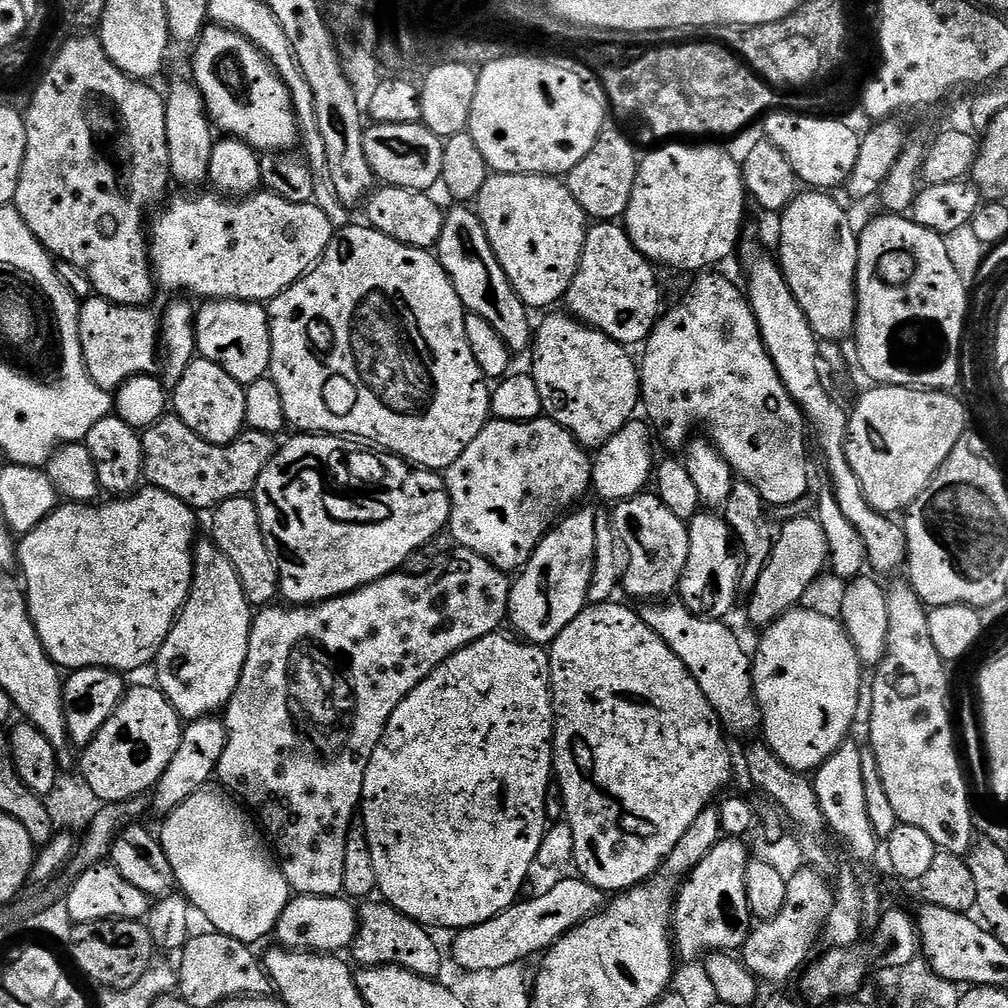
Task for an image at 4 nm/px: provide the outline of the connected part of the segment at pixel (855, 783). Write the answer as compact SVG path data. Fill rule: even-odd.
M851 738L845 740L830 758L814 773L814 783L818 802L822 806L822 814L826 818L831 835L842 840L852 851L856 860L872 862L875 852L882 841L874 834L874 826L870 826L870 814L866 810L866 785L862 783L862 748Z

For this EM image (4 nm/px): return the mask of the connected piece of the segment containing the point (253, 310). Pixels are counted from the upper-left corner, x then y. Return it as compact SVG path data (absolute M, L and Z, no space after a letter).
M210 300L199 305L196 313L196 351L214 362L245 386L265 379L272 367L272 335L268 309L250 300Z

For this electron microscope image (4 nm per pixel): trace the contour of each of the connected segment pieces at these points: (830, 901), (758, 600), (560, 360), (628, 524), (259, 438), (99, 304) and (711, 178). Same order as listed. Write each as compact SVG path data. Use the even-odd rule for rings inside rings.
M800 866L793 876L787 877L786 902L782 910L773 920L757 923L742 949L744 965L751 970L757 981L765 985L784 984L809 963L808 955L820 938L822 940L825 924L836 900L836 892L831 883L828 885L828 880L825 873L816 872L807 866Z
M796 516L788 520L779 529L776 545L767 566L762 570L758 582L748 600L748 620L757 624L760 630L775 623L780 616L791 612L803 601L806 590L825 571L828 564L828 543L819 519L808 516Z
M571 314L564 316L548 316L534 332L534 352L536 361L530 368L530 374L538 386L538 394L542 394L544 412L560 425L585 449L598 450L618 430L622 430L637 415L636 407L642 404L640 395L640 370L637 361L625 345L614 338L582 323Z
M641 494L630 500L619 501L615 506L614 527L626 553L626 567L622 572L622 588L643 602L668 598L677 591L680 575L686 566L690 550L688 524L676 517L659 495Z
M175 414L164 416L143 433L142 439L147 483L174 494L174 498L186 502L194 510L215 510L230 498L255 493L258 478L274 458L278 447L276 436L251 430L230 444L211 444L190 430L190 426Z
M95 294L89 295L87 299L81 303L80 306L80 352L84 355L84 365L86 366L88 373L90 374L92 381L98 386L102 386L102 390L107 392L115 393L122 385L125 384L130 378L135 376L146 376L157 371L156 368L156 356L158 360L158 353L162 348L162 324L158 319L157 313L156 316L152 313L153 309L148 306L141 306L135 308L134 306L122 306L121 304L115 304L109 300L104 299L102 296L97 296Z
M668 142L665 148L660 148L657 152L646 155L640 161L638 178L634 182L634 194L630 194L630 206L624 211L622 223L628 232L630 242L634 242L636 249L643 254L646 259L652 261L653 265L661 266L665 264L668 268L677 268L680 272L703 273L705 270L712 270L715 264L720 264L735 248L741 243L744 232L744 211L750 208L750 197L744 186L744 173L741 165L724 148L715 148L712 142Z

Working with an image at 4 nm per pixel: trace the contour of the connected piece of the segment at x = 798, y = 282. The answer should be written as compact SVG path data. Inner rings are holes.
M804 190L779 213L781 238L778 243L778 263L798 306L802 306L817 337L821 341L840 342L843 336L851 337L856 331L856 271L860 241L857 229L852 229L852 220L847 210L832 196L835 195L824 190Z

